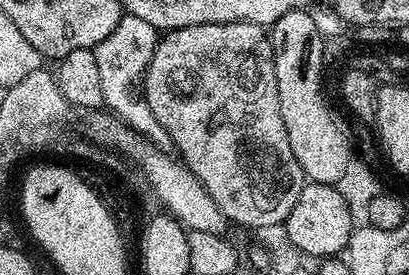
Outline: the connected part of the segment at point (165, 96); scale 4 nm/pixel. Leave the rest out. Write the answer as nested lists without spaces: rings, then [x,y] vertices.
[[[209,23],[164,32],[141,78],[147,109],[169,131],[178,156],[197,175],[232,226],[282,226],[305,178],[289,147],[277,99],[275,56],[262,25]]]

